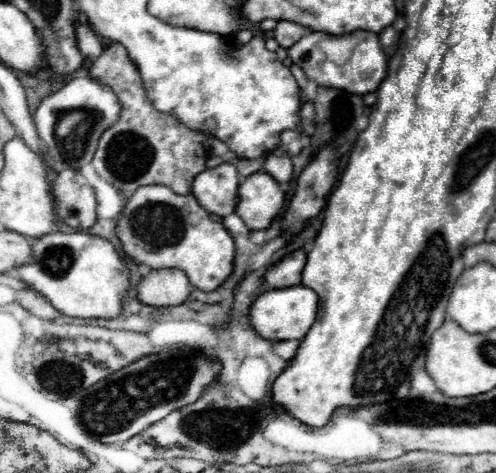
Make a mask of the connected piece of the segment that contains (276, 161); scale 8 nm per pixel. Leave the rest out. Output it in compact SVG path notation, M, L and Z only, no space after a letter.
M274 150L266 156L264 160L264 166L266 166L266 172L276 180L276 182L290 182L292 178L292 172L294 172L294 164L292 164L292 158L284 152L284 150Z

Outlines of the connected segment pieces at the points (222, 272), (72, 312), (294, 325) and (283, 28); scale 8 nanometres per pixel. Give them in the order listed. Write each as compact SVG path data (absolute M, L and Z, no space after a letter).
M142 186L134 192L134 196L128 200L126 208L122 210L122 216L118 220L118 238L124 244L134 244L142 250L142 254L136 254L136 262L144 262L150 268L178 268L186 272L194 288L200 288L204 292L216 290L220 284L224 284L232 270L234 270L234 256L236 246L230 236L230 232L224 228L222 222L216 222L210 218L210 214L198 204L194 196L180 196L172 192L168 186Z
M52 232L34 240L34 264L20 266L22 280L50 300L66 316L116 318L122 312L124 294L130 290L130 270L114 244L88 232Z
M302 284L280 290L266 290L256 298L256 302L250 308L250 326L260 338L270 342L302 340L316 320L316 310L318 310L316 292Z
M280 20L278 26L274 28L274 38L276 42L282 46L282 48L290 48L294 46L302 36L306 36L310 30L296 24L296 22L290 22L290 20Z

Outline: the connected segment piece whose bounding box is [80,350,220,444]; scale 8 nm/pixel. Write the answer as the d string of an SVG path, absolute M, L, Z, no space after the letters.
M196 350L170 352L168 358L162 358L162 354L146 356L90 386L82 398L80 418L100 442L126 442L172 410L196 402L218 372L220 364L208 360L206 354Z

